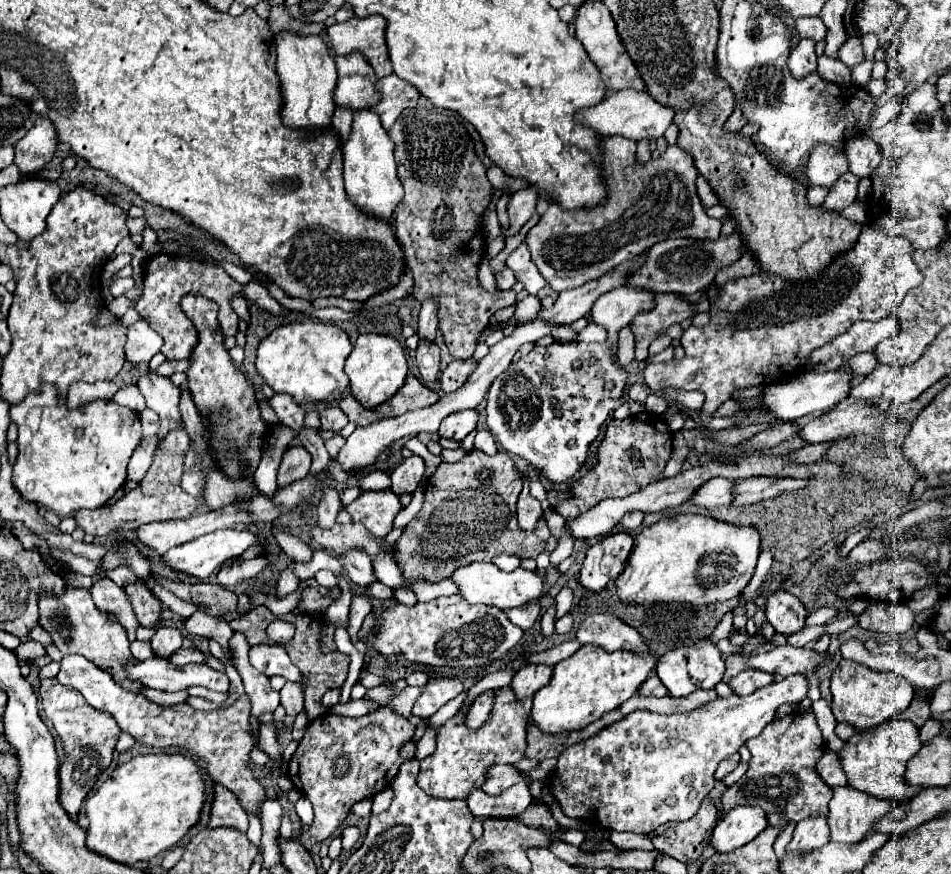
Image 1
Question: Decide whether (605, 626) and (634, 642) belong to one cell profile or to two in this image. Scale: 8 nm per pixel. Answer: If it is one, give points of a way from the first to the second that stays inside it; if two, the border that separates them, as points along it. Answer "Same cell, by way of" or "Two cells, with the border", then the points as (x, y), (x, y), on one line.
Same cell, by way of (620, 630)

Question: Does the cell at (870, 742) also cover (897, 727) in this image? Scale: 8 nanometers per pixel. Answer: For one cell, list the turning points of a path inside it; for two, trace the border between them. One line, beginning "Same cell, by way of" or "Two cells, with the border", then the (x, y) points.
Same cell, by way of (890, 732)

